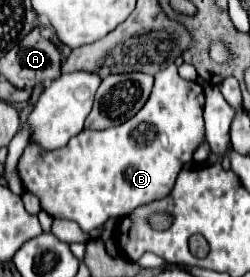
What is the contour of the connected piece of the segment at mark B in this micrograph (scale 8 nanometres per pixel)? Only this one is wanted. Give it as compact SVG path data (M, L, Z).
M170 64L154 78L156 82L148 102L134 118L126 120L122 126L108 130L82 130L68 142L66 148L48 150L46 154L42 154L42 146L34 146L34 142L26 146L16 164L16 174L20 176L22 188L38 196L46 214L52 218L74 220L84 232L92 232L102 228L108 218L122 218L124 214L132 212L132 208L170 194L178 172L186 162L192 160L194 150L204 138L204 90L198 82L182 80L178 76L176 64Z

